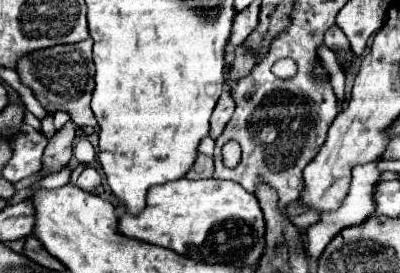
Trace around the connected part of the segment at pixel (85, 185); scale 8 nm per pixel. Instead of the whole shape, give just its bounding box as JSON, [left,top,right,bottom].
[76,166,102,192]

